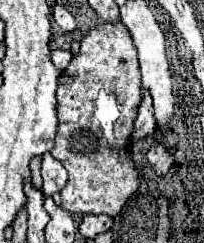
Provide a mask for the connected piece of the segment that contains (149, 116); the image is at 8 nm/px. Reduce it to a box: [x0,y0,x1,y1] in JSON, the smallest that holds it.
[131,88,155,140]

